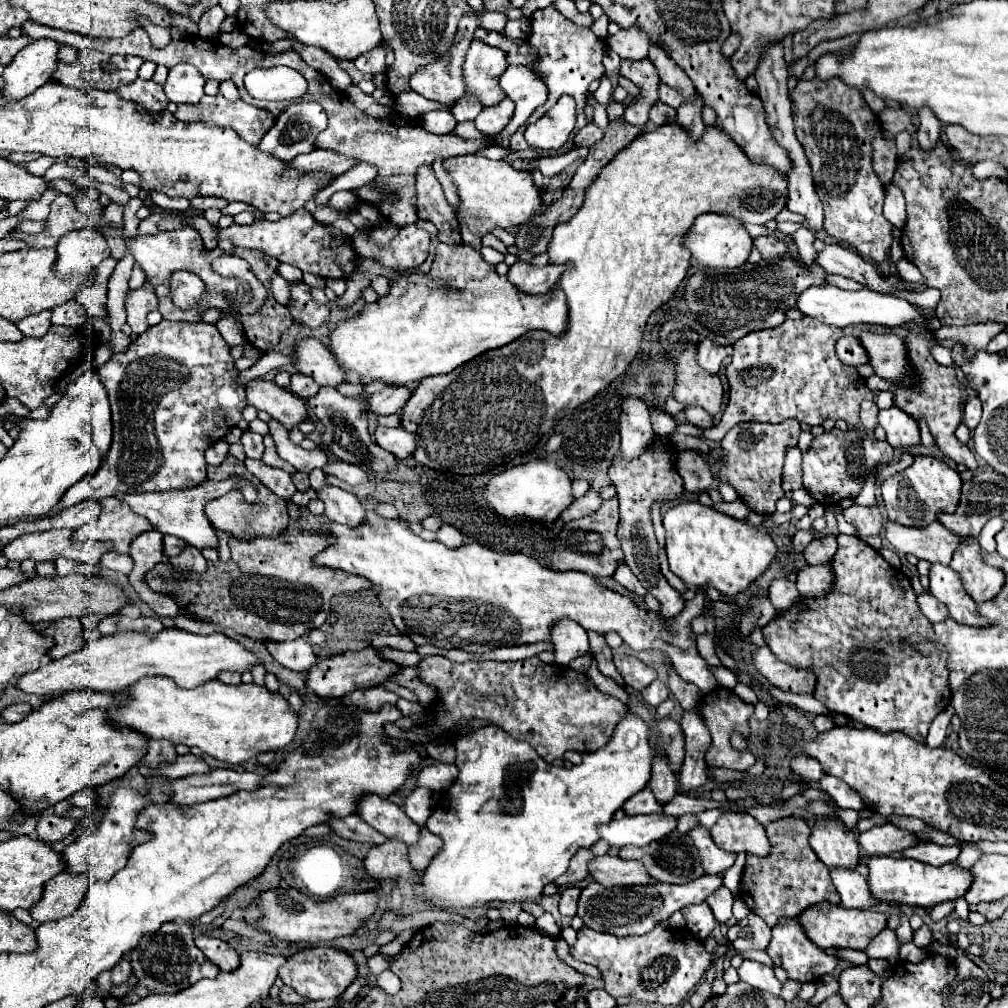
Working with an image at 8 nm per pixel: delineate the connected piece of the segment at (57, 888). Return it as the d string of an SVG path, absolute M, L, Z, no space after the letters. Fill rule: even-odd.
M64 870L54 876L42 894L42 900L30 908L30 914L36 922L50 922L70 916L84 898L84 892L90 886L90 876L86 872Z

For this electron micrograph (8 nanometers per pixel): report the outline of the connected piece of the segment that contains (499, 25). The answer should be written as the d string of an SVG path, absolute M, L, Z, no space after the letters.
M484 12L480 18L478 18L478 24L486 30L496 30L496 32L502 32L504 30L504 24L506 24L506 14L502 12Z

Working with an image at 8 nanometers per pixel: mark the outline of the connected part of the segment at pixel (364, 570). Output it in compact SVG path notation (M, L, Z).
M366 496L362 500L364 508L364 522L356 528L346 524L326 522L326 530L322 532L332 544L322 550L314 564L338 568L356 576L362 576L372 582L380 604L390 612L394 626L400 630L402 636L408 636L414 644L432 644L438 648L460 648L470 654L484 654L488 650L500 646L514 646L514 644L532 644L540 640L550 640L550 624L560 618L570 618L578 622L586 630L594 630L598 634L606 634L610 630L618 632L626 644L634 650L656 648L670 656L674 668L678 670L680 678L690 684L696 684L704 694L718 686L710 666L696 650L696 634L690 628L690 622L702 612L702 598L694 598L686 602L686 608L676 616L672 624L672 632L666 630L666 622L660 616L650 618L650 614L638 608L628 596L608 590L602 586L594 576L584 576L582 572L554 572L546 566L540 566L536 560L522 552L502 554L494 552L482 544L462 544L460 548L446 548L438 540L424 540L410 530L410 524L402 518L384 518L376 512L380 502L374 496Z

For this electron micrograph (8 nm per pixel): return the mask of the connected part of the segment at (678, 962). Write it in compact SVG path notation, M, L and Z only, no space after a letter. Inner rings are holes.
M584 926L578 930L578 940L570 948L570 954L580 962L598 966L604 974L604 988L614 998L628 996L660 1006L678 1006L696 988L712 962L702 940L686 930L662 930L660 926L644 936L628 938L618 938Z

